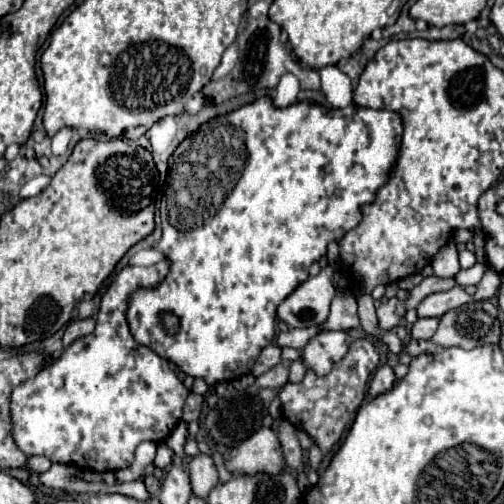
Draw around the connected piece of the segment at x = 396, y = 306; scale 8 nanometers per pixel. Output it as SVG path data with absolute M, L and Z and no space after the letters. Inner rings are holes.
M389 298L385 300L379 308L377 308L377 316L379 316L379 324L383 330L393 330L401 324L403 316L405 316L405 308L397 298Z

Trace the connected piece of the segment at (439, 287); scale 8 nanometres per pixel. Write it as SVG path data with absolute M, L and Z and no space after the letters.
M435 276L426 277L423 281L413 288L414 293L414 308L429 294L435 294L435 292L441 292L451 290L453 286L457 284L456 280L449 278L449 280L441 280L441 278L435 278Z

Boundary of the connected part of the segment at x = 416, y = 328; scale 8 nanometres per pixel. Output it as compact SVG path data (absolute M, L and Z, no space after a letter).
M419 318L411 328L411 338L425 338L429 340L439 326L439 318Z

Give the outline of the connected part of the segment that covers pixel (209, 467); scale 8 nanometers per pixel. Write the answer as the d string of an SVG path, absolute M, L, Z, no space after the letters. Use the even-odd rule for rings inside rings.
M199 454L189 462L189 474L191 474L191 486L193 486L193 494L197 498L207 498L209 492L219 484L219 476L213 464L211 456Z

